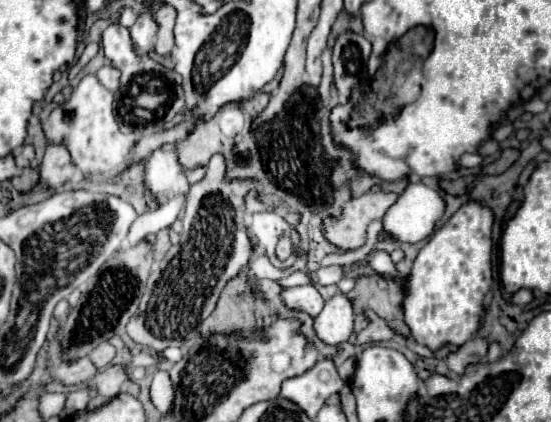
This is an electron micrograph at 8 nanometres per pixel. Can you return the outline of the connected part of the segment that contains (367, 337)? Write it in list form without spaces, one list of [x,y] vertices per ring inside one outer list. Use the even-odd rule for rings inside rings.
[[[373,318],[369,322],[369,326],[357,334],[357,344],[363,346],[363,344],[369,344],[369,342],[381,342],[381,340],[387,340],[387,338],[395,338],[393,330],[385,324],[383,318]]]

